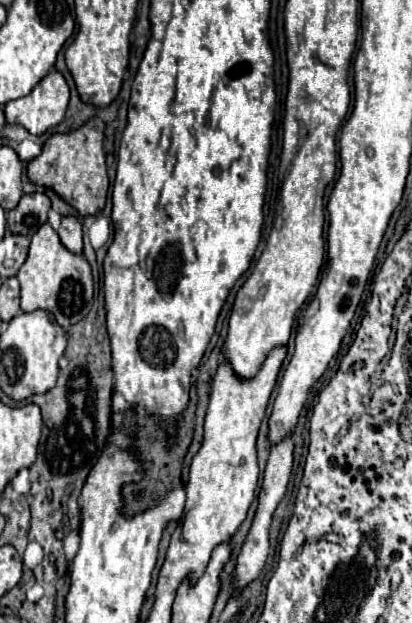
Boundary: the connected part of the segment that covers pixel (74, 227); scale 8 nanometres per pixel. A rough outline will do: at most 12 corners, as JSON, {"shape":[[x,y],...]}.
{"shape":[[63,216],[59,238],[71,252],[81,254],[83,234],[75,216]]}

